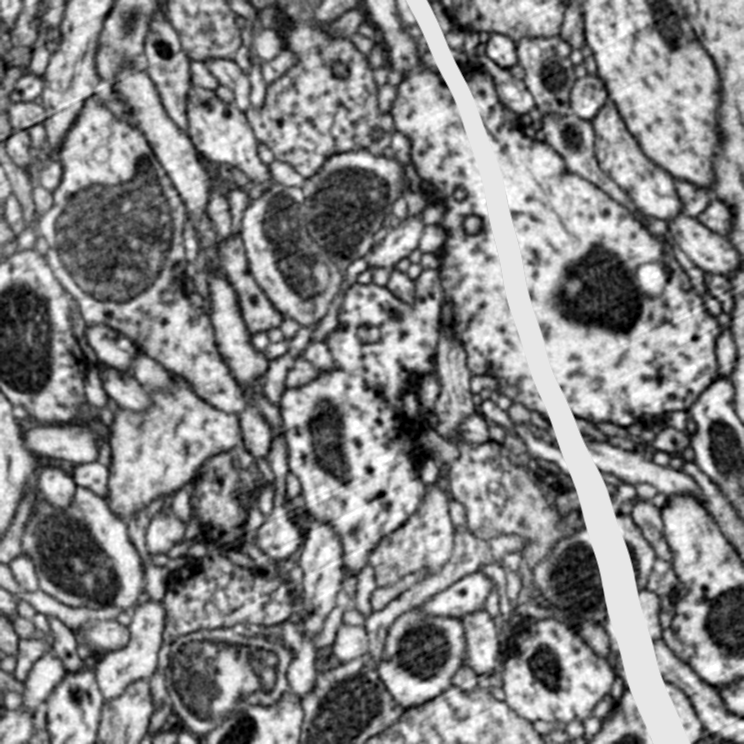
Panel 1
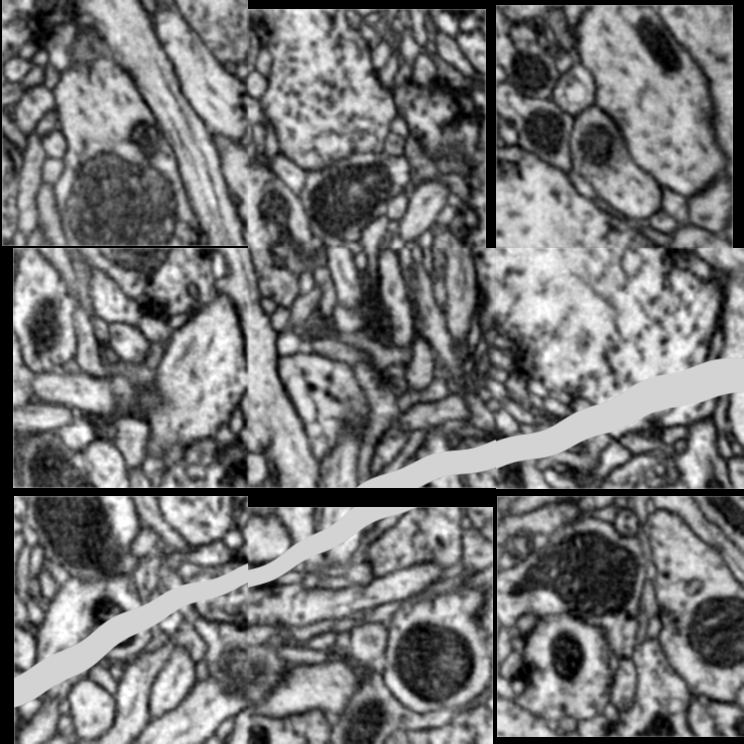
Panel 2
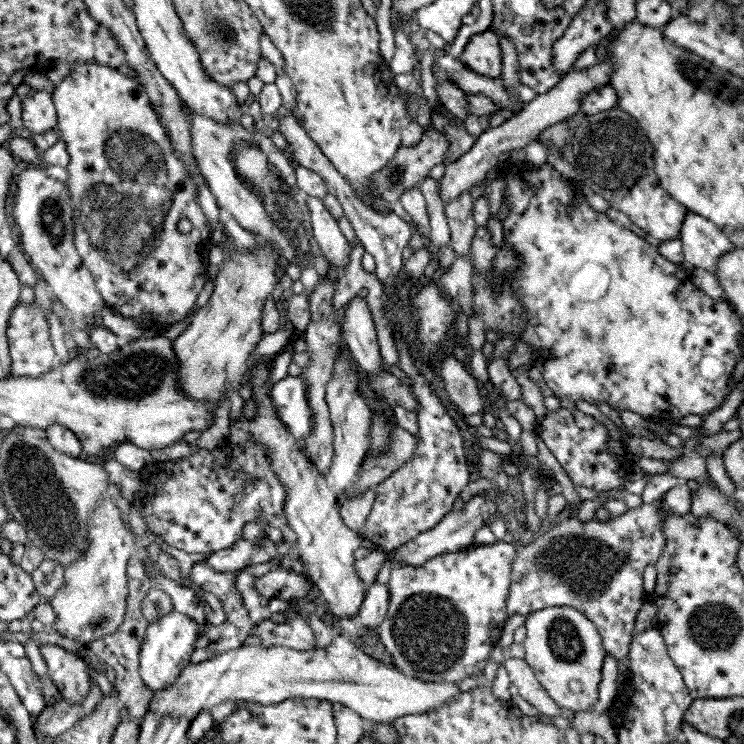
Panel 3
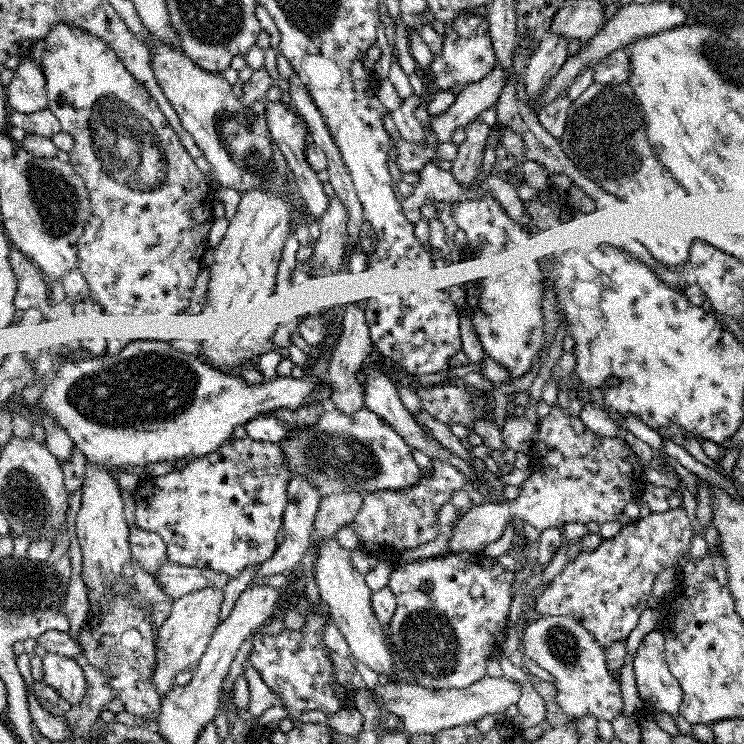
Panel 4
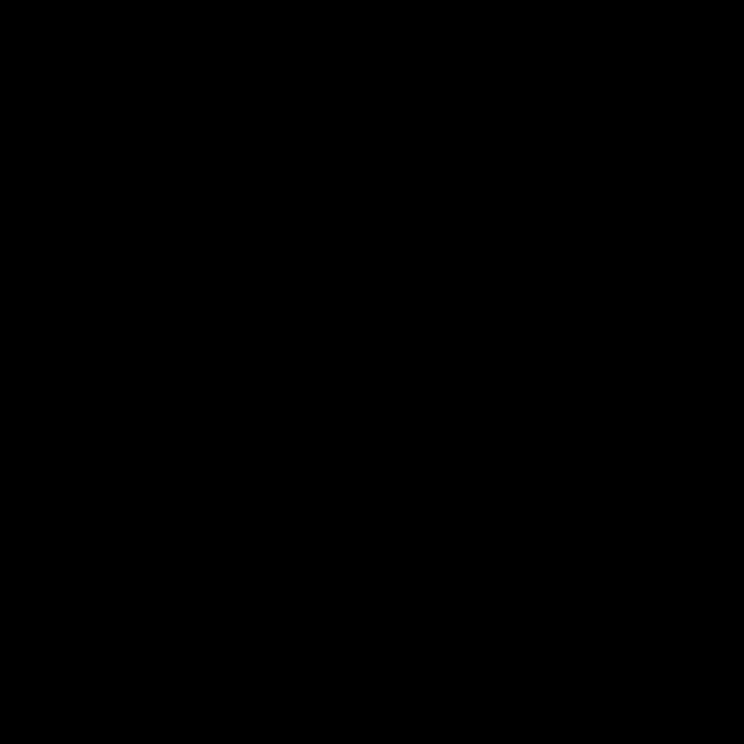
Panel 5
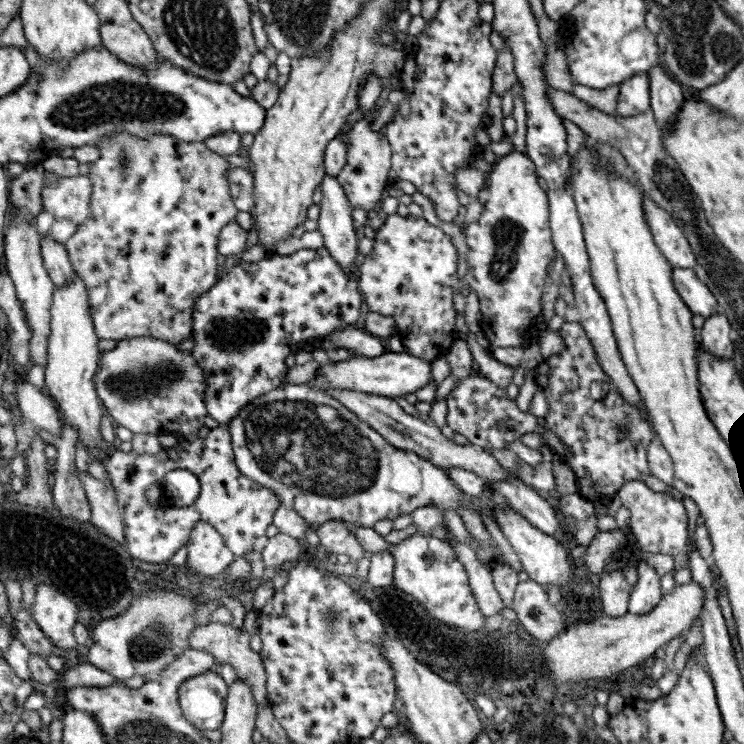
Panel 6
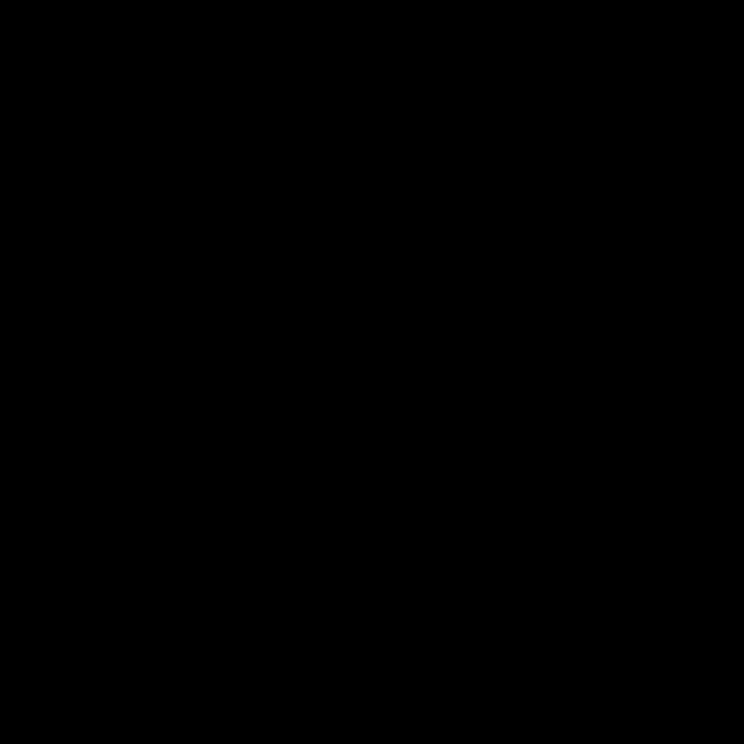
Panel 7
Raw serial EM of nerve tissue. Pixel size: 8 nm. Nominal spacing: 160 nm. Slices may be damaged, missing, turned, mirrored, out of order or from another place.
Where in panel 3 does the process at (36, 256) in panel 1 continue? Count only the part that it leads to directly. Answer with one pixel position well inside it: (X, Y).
(33, 355)

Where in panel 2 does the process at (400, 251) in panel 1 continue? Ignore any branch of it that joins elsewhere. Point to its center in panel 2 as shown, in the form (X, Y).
(425, 204)

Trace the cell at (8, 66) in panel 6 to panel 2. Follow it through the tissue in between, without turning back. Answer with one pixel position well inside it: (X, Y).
(38, 100)

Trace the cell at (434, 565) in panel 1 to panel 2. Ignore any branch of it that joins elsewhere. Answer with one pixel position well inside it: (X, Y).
(432, 530)

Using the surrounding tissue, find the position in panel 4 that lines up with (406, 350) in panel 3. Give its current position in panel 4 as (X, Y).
(408, 361)

